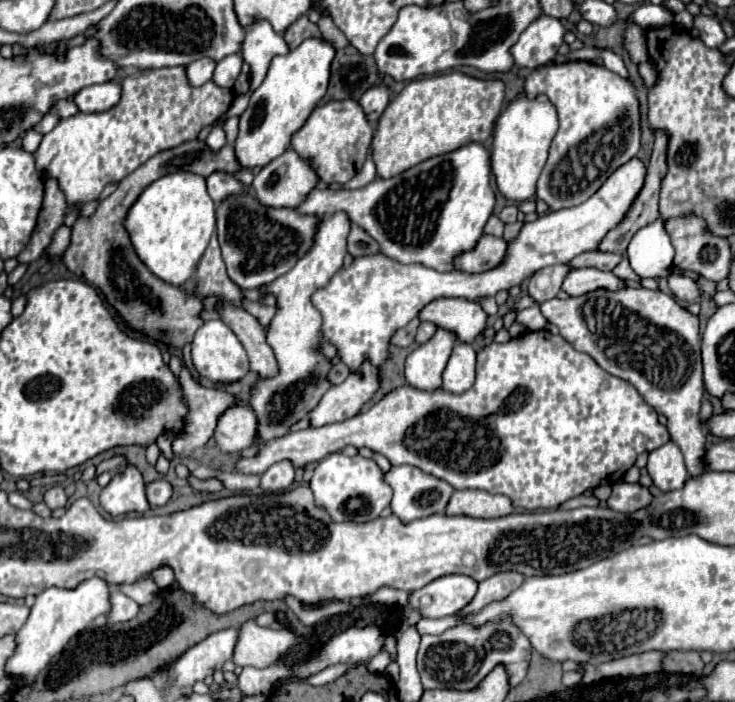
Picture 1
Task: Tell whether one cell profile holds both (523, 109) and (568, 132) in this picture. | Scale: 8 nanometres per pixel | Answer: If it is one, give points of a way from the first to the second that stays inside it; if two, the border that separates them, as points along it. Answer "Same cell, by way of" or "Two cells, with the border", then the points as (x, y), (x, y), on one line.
Two cells, with the border (523, 93), (530, 100), (535, 100), (540, 96), (548, 98), (554, 105), (559, 120), (558, 131), (552, 140), (544, 169), (537, 181), (536, 195)

